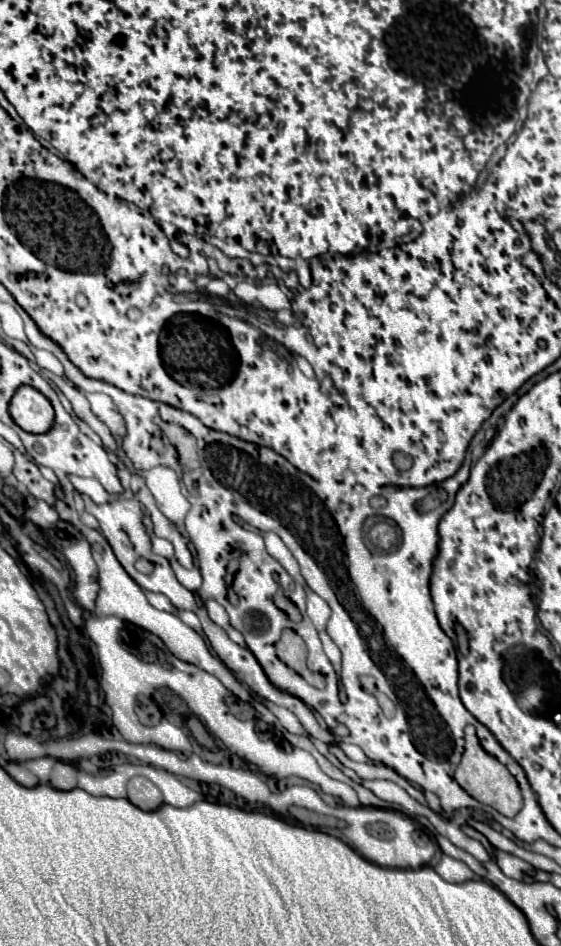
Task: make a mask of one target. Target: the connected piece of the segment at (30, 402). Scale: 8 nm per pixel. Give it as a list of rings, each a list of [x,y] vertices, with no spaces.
[[[22,385],[12,397],[12,419],[28,433],[46,433],[54,421],[52,403],[34,387]]]

